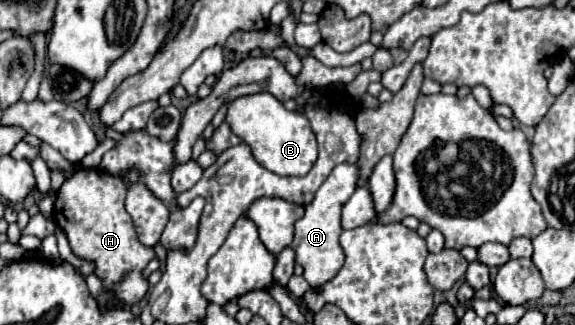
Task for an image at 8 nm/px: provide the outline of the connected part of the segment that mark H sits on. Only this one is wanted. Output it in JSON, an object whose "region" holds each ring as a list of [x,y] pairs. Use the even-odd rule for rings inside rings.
{"region":[[[78,168],[56,192],[54,220],[66,232],[74,254],[96,262],[94,274],[102,278],[104,290],[116,292],[124,306],[130,306],[148,292],[142,270],[154,258],[154,250],[138,242],[132,218],[124,210],[124,198],[126,186],[120,178],[112,178],[100,168]]]}

